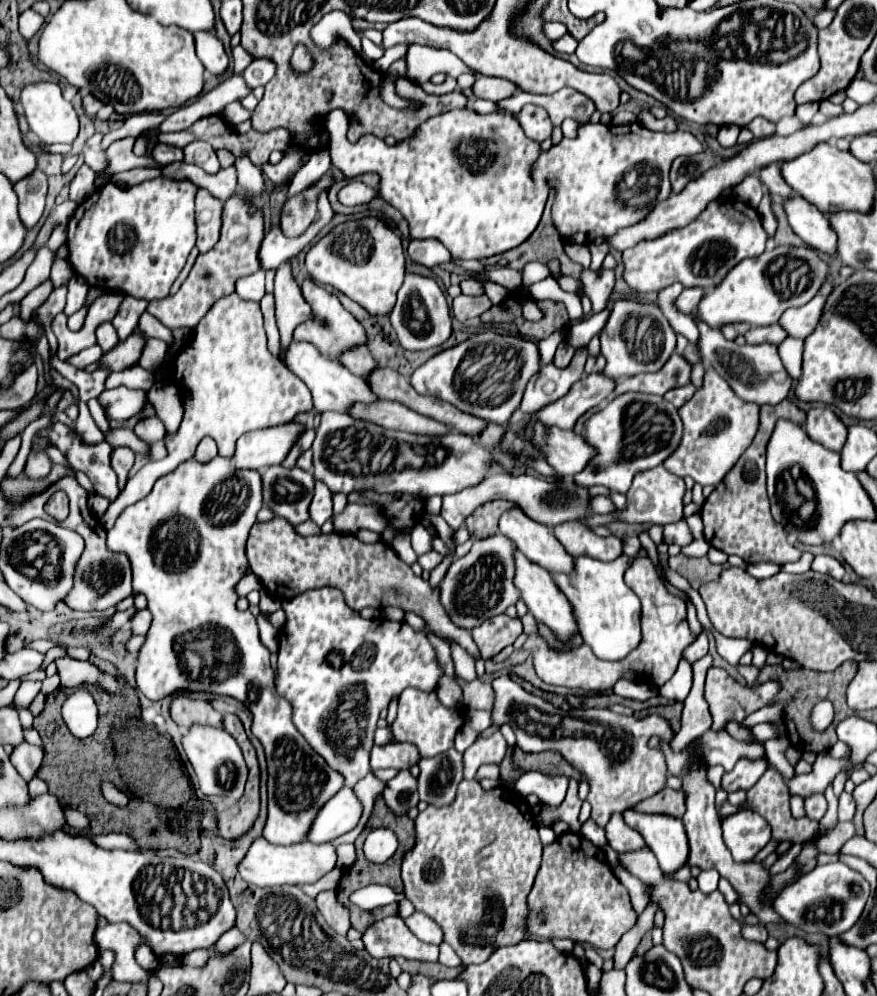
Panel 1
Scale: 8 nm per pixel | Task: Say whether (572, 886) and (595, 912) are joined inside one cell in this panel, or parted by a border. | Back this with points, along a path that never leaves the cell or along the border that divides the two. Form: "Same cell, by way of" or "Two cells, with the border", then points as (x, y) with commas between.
Same cell, by way of (592, 893)

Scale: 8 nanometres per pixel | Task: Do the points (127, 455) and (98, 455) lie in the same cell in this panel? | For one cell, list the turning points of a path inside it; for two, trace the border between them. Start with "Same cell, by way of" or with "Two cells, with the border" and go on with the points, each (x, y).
Two cells, with the border (113, 448), (112, 453), (110, 453), (110, 463), (113, 467), (113, 470), (116, 472), (120, 491)

